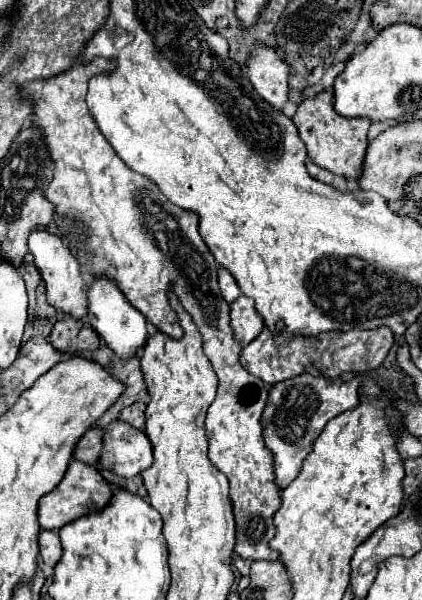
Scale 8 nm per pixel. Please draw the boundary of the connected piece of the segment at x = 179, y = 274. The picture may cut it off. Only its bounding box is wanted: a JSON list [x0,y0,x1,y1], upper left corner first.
[19,57,281,561]

